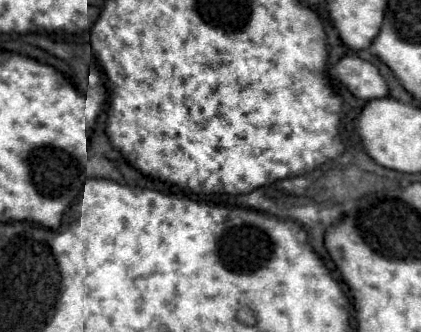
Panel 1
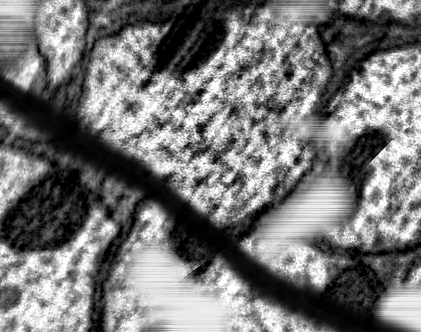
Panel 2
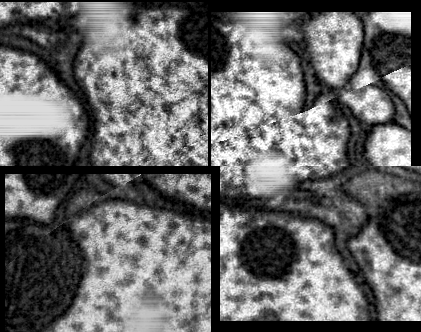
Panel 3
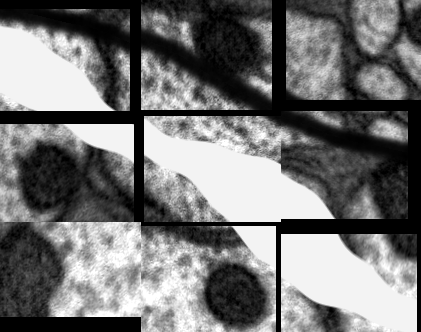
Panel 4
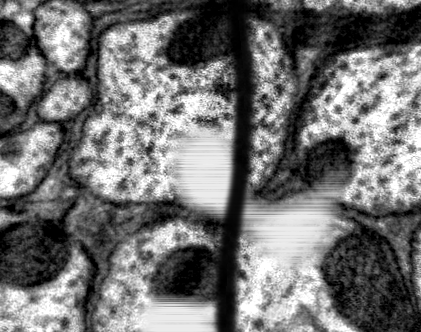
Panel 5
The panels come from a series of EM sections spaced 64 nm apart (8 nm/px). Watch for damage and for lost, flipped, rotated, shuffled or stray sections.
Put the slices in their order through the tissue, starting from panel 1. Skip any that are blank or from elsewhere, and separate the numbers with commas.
1, 3, 2, 4, 5

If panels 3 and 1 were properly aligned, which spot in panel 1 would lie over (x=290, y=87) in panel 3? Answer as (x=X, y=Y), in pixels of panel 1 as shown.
(x=315, y=50)

